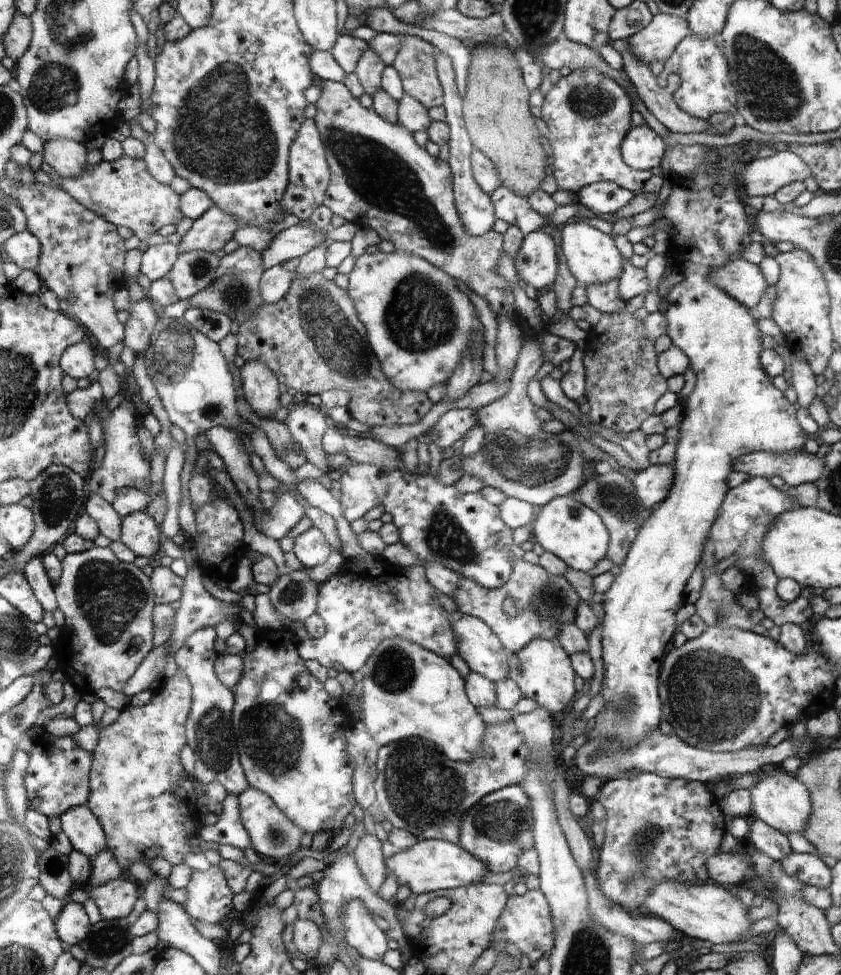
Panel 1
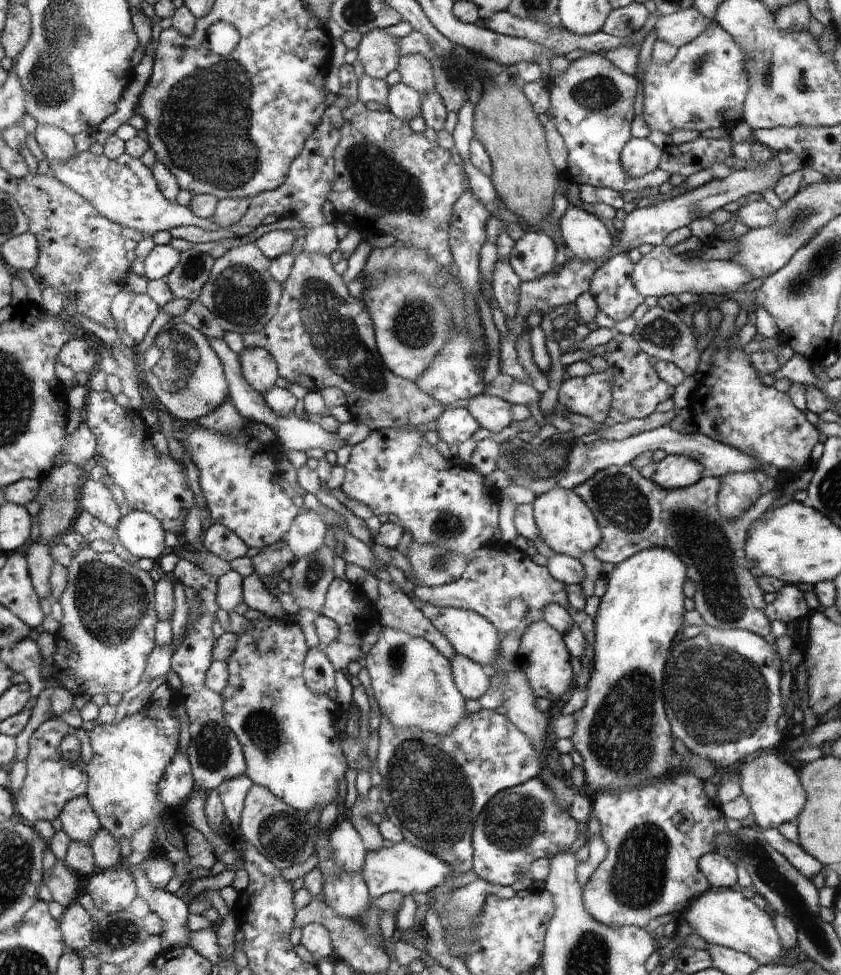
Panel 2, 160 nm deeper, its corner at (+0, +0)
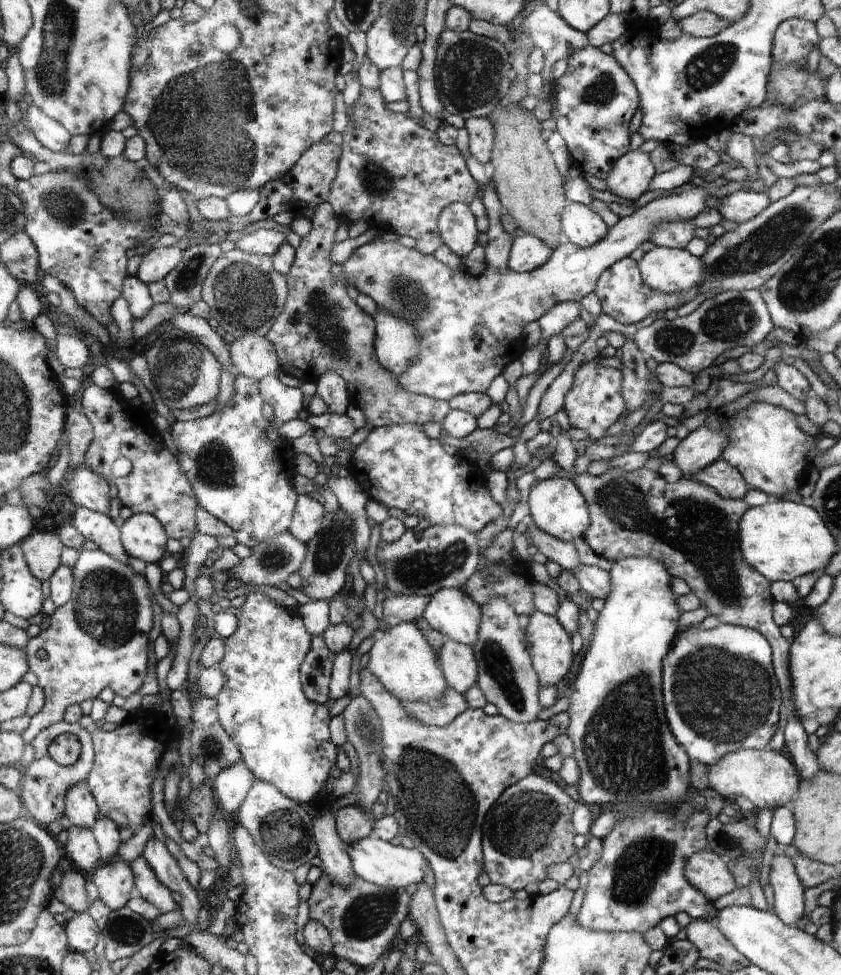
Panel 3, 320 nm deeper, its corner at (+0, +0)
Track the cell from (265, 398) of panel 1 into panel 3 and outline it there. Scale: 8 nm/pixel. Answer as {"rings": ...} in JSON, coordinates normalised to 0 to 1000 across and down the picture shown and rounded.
{"rings":[[[293,344],[272,354],[282,384],[307,391],[327,384],[331,377],[328,354],[316,344]]]}

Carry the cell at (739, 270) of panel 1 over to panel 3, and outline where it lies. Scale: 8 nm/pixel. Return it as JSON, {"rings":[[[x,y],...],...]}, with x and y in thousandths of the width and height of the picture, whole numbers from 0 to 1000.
{"rings":[[[778,251],[761,267],[763,287],[785,301],[799,302],[832,294],[837,287],[835,267],[816,255]]]}

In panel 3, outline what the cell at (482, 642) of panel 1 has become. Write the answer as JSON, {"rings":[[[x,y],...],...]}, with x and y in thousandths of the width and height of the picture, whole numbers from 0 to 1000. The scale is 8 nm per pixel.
{"rings":[[[546,603],[526,604],[512,611],[503,633],[530,654],[561,663],[570,636],[570,619]]]}

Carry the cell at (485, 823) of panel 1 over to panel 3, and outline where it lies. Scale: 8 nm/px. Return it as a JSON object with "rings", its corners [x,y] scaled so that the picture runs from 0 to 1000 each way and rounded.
{"rings":[[[630,793],[602,808],[573,844],[576,892],[584,905],[612,915],[633,905],[649,903],[655,886],[673,885],[683,876],[680,859],[685,853],[680,851],[680,842],[686,824],[663,804],[637,794]]]}

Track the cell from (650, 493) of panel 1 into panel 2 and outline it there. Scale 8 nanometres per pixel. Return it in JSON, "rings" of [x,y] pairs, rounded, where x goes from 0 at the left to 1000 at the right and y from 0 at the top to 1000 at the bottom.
{"rings":[[[792,467],[787,473],[781,474],[780,485],[774,491],[791,502],[815,502],[828,496],[837,488],[837,483],[837,477],[830,471],[816,467]]]}

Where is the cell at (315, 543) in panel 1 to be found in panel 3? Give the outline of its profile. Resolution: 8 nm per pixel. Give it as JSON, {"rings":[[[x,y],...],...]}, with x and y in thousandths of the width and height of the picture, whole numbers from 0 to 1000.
{"rings":[[[370,506],[356,507],[342,544],[365,557],[378,548],[385,526],[386,518],[372,511]]]}

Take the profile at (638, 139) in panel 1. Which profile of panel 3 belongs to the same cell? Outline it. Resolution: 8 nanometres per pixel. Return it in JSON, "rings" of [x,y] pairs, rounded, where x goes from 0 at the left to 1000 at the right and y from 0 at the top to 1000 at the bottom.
{"rings":[[[757,153],[746,156],[734,164],[732,170],[721,184],[721,191],[728,199],[755,207],[773,195],[780,178],[774,160]]]}

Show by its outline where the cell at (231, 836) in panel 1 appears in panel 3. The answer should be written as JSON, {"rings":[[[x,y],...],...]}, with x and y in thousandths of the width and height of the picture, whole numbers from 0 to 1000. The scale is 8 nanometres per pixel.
{"rings":[[[290,782],[269,788],[257,799],[253,799],[254,812],[259,815],[260,827],[275,840],[278,839],[303,801],[302,794]]]}

